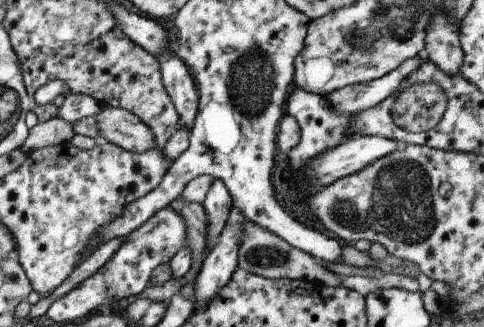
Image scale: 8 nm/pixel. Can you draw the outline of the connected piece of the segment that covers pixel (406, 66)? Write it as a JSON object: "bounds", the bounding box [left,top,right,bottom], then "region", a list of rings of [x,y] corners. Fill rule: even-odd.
{"bounds":[325,55,421,115],"region":[[[421,55],[400,62],[400,66],[380,78],[364,82],[362,84],[350,84],[344,88],[338,88],[334,92],[328,92],[325,96],[328,104],[336,109],[336,112],[352,115],[368,110],[382,102],[384,98],[396,94],[400,90],[400,82],[406,80],[418,66]]]}

